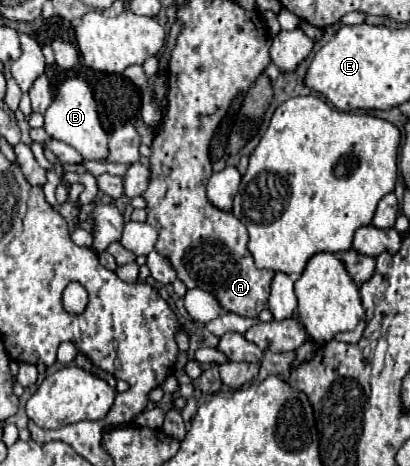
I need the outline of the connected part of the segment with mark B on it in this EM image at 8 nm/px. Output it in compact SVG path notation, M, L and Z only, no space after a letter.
M68 78L62 82L62 86L58 88L58 94L56 94L54 102L50 104L50 108L46 110L44 118L46 118L46 124L44 124L46 132L54 140L66 142L72 148L76 148L82 154L84 162L90 162L90 160L104 162L108 158L108 136L100 126L92 92L82 78Z

